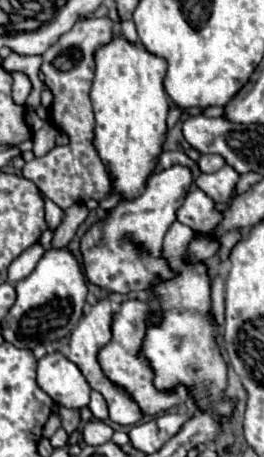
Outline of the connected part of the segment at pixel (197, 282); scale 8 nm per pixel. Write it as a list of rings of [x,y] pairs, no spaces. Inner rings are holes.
[[[174,222],[164,238],[164,256],[170,260],[172,268],[176,270],[176,276],[172,280],[166,280],[166,282],[160,282],[154,286],[154,294],[156,294],[156,300],[160,302],[160,308],[164,310],[164,318],[158,326],[148,328],[148,334],[144,338],[144,356],[150,360],[150,364],[154,368],[156,388],[170,390],[176,384],[184,384],[190,388],[190,396],[194,396],[198,400],[198,408],[202,412],[212,410],[216,416],[222,416],[226,420],[232,416],[232,404],[226,402],[226,396],[224,396],[224,392],[228,388],[228,378],[226,378],[228,366],[226,366],[224,358],[220,356],[218,344],[216,344],[216,334],[220,332],[220,328],[214,326],[208,318],[208,310],[212,304],[210,302],[210,282],[208,282],[204,264],[184,264],[182,262],[182,256],[192,238],[194,238],[194,230],[180,222]]]

